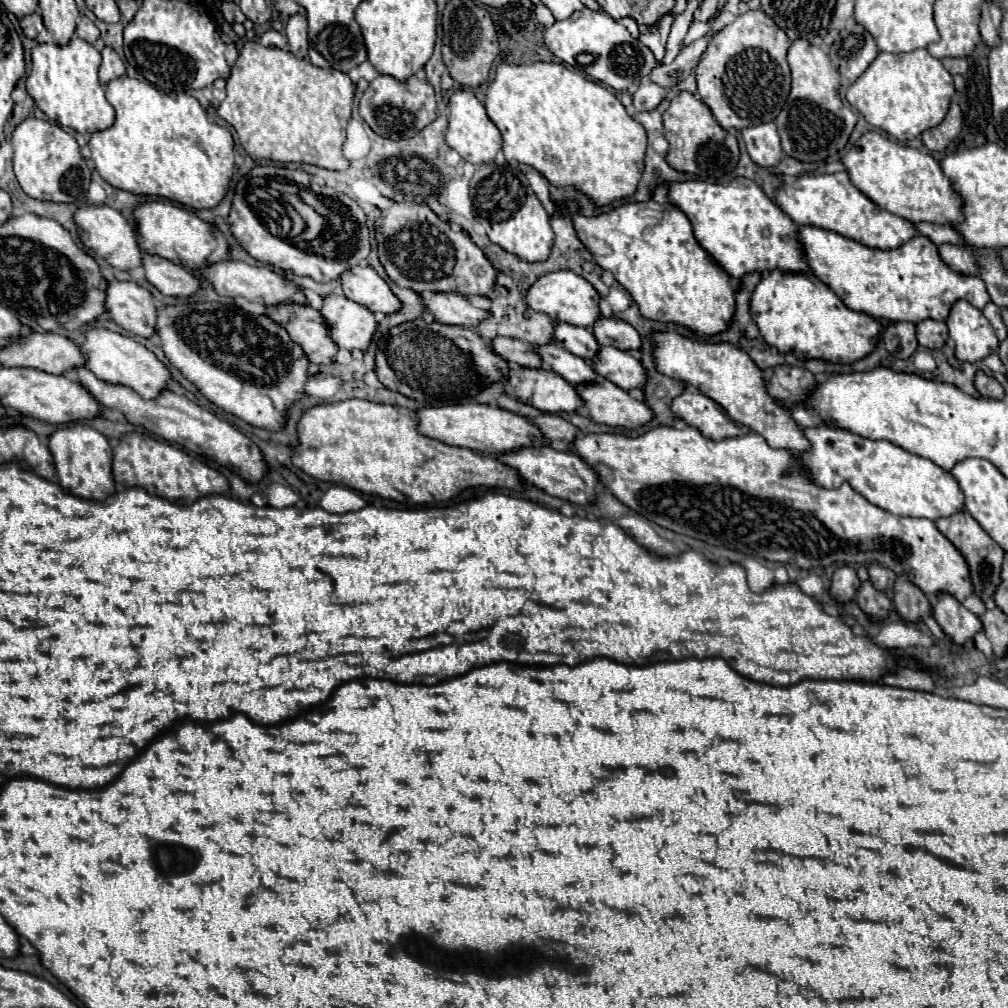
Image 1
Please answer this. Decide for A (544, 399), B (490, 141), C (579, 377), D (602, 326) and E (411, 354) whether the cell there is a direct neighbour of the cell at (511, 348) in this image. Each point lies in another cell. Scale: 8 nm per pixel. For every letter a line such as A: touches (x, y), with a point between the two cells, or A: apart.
A: touches (526, 367)
B: apart
C: touches (538, 356)
D: apart
E: touches (498, 354)

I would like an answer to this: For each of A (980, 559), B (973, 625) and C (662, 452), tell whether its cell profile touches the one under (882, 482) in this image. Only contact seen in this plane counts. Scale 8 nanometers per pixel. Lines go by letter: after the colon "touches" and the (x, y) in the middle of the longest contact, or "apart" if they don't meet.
A: touches (950, 515)
B: apart
C: touches (860, 493)

